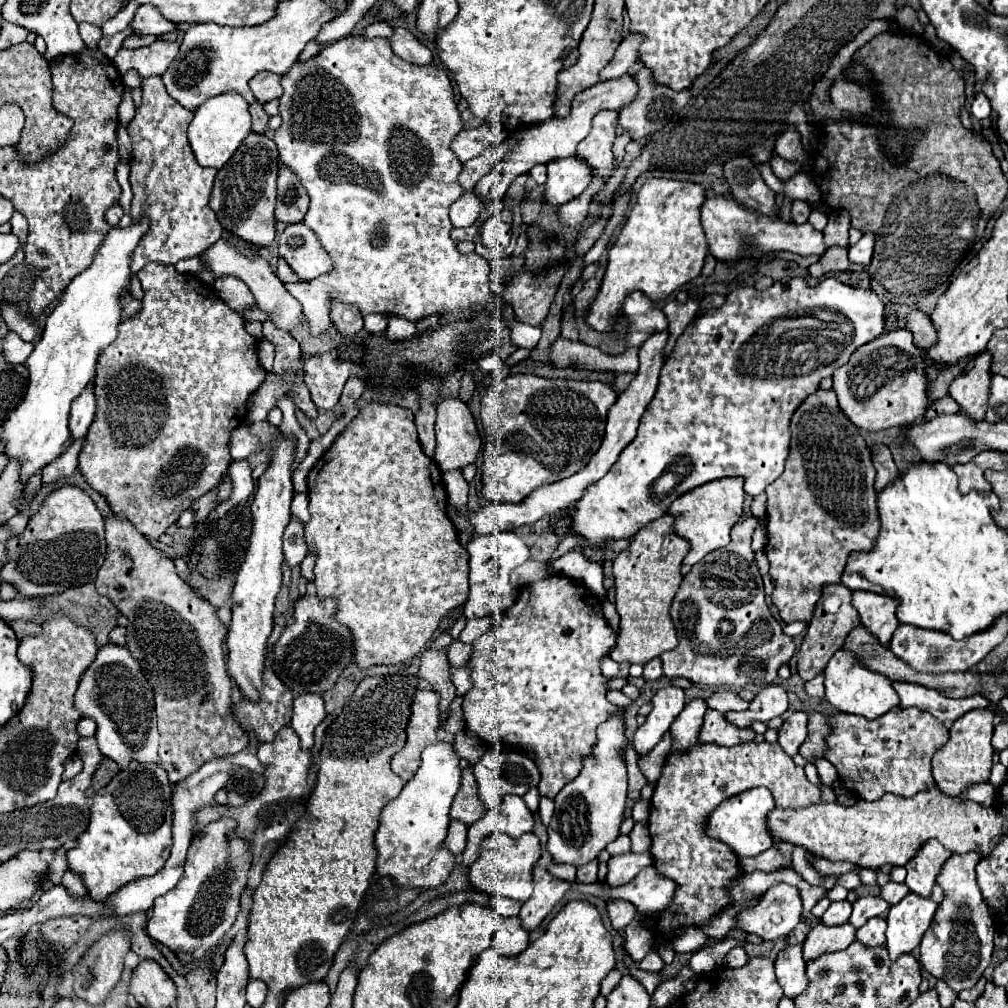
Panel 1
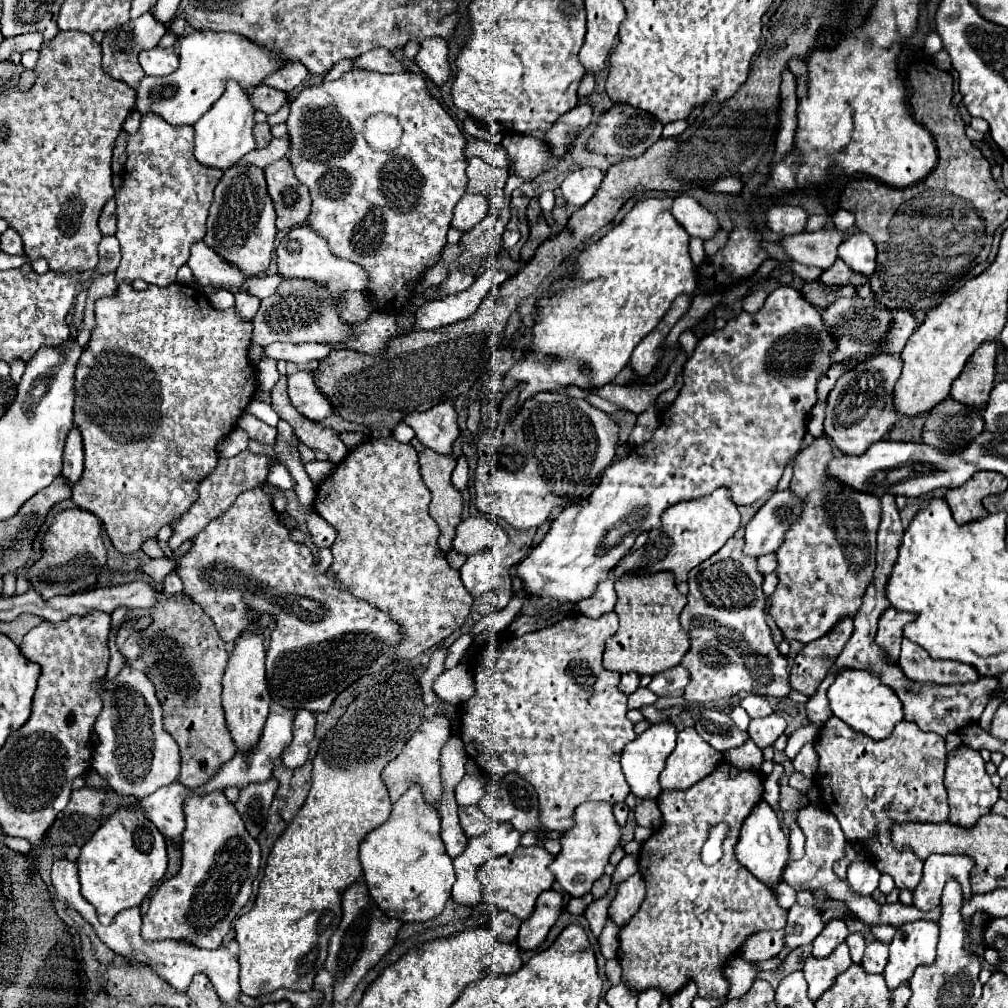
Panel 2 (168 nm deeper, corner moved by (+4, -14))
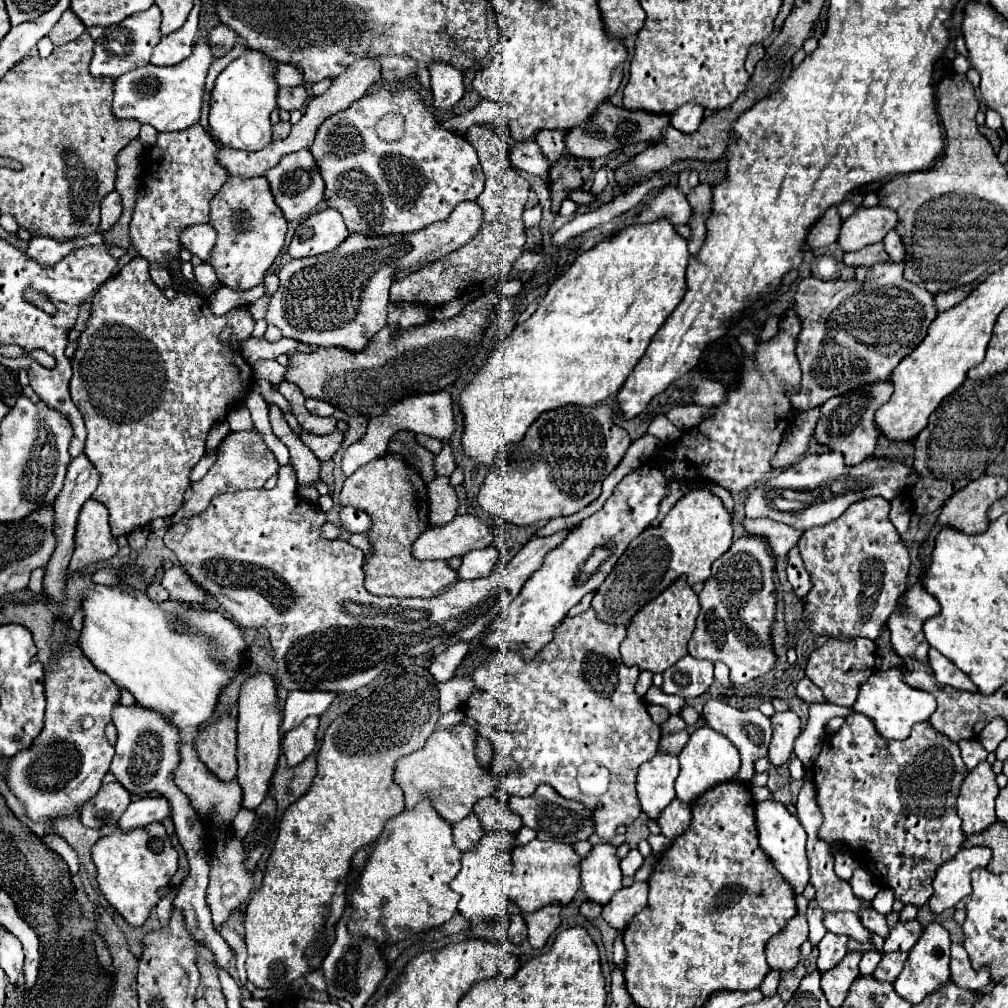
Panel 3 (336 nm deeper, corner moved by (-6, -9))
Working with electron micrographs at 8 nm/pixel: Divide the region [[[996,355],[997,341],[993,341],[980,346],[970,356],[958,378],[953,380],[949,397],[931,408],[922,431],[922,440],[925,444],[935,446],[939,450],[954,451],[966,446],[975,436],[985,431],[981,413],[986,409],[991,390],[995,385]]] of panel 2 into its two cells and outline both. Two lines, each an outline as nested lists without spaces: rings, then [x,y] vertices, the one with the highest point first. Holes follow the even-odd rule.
[[[997,341],[987,342],[970,356],[964,369],[953,380],[949,397],[955,402],[984,411],[995,385]]]
[[[953,398],[931,408],[922,431],[922,440],[939,450],[954,451],[966,446],[975,436],[985,431],[981,409],[974,409]]]

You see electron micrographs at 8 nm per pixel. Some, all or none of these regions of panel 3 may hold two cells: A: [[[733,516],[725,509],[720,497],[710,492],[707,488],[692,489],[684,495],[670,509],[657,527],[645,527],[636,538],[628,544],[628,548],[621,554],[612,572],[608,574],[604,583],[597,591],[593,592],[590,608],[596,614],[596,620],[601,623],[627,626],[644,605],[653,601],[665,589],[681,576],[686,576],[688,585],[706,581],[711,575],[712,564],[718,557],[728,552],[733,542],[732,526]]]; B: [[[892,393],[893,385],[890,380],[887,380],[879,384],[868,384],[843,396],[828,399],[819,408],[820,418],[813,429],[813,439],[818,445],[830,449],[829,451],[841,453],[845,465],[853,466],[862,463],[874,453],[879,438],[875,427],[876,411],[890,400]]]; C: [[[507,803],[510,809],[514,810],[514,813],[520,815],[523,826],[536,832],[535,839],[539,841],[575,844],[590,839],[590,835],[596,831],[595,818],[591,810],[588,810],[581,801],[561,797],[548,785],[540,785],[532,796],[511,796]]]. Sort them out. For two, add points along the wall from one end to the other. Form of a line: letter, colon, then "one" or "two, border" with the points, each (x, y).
A: one
B: one
C: one

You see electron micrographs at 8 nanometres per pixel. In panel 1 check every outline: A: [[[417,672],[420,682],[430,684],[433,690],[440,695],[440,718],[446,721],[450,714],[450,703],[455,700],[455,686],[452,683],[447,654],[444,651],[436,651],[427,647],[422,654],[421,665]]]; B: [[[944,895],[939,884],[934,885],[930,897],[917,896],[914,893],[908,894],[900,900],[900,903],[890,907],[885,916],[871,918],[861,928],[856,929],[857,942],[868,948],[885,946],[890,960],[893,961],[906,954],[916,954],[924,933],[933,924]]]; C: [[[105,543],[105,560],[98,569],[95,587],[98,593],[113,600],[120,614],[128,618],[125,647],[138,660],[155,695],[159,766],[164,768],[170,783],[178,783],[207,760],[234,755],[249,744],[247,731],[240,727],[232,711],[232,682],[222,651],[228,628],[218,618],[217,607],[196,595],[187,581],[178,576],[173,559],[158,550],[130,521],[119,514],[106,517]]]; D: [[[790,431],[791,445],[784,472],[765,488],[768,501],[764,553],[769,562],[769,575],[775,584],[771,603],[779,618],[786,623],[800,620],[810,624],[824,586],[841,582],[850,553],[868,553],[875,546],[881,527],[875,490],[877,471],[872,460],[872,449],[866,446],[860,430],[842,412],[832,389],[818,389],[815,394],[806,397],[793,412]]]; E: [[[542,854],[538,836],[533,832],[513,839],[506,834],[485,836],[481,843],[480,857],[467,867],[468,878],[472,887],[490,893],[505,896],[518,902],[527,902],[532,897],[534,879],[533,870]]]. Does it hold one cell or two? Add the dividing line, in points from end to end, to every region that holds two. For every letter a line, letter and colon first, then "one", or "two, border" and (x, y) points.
A: one
B: two, border (885, 916), (885, 931), (885, 945)
C: one
D: one
E: one

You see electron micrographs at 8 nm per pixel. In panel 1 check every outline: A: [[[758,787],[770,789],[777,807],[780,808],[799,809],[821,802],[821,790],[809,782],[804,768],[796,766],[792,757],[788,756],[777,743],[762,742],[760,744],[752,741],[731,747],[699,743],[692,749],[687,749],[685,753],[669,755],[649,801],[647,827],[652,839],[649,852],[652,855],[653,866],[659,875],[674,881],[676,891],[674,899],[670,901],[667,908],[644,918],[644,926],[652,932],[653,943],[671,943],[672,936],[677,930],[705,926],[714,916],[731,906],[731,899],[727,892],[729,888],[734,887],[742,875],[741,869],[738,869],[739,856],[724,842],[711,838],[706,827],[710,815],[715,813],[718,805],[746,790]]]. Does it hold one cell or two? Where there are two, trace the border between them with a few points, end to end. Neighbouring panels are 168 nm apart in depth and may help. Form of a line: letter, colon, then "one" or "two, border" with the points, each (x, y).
A: one

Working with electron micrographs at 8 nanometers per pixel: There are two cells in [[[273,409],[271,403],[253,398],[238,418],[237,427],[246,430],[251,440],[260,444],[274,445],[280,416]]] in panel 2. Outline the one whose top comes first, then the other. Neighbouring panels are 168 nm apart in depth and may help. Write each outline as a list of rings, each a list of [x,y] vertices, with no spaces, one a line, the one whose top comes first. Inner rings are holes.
[[[253,398],[245,411],[257,417],[261,422],[276,427],[280,416],[273,409],[271,403],[265,403],[262,400]]]
[[[243,411],[243,414],[238,418],[237,427],[246,430],[251,440],[260,442],[260,444],[274,445],[277,438],[276,427],[261,422],[257,417],[246,411]]]

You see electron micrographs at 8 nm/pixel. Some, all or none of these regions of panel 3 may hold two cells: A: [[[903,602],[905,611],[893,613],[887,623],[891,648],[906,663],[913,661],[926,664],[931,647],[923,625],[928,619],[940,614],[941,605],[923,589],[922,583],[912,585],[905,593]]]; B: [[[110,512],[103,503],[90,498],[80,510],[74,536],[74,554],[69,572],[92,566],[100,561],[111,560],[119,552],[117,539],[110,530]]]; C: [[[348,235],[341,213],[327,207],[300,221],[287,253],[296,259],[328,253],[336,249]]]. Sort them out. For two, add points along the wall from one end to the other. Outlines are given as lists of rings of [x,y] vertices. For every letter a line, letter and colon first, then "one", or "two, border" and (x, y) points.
A: one
B: one
C: one

